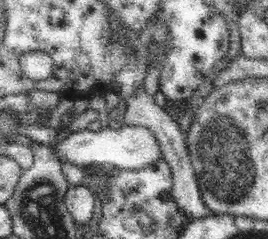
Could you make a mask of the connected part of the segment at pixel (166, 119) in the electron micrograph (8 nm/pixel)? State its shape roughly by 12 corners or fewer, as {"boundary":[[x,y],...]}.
{"boundary":[[143,87],[125,99],[122,124],[152,132],[173,175],[172,195],[192,220],[201,199],[181,125]]}

